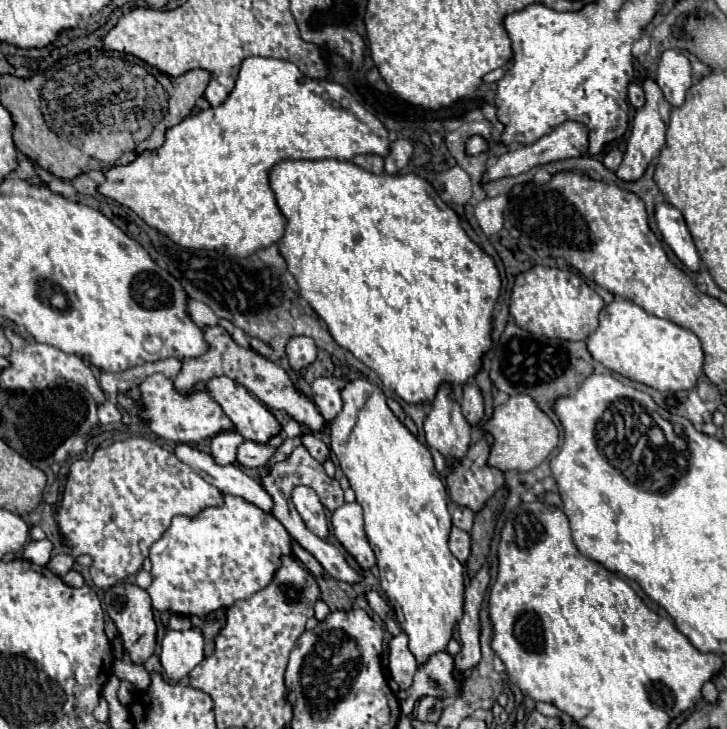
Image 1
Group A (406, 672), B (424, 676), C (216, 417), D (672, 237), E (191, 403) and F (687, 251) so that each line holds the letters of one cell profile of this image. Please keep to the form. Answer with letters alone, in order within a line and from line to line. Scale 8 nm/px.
A
B
C E
D F

